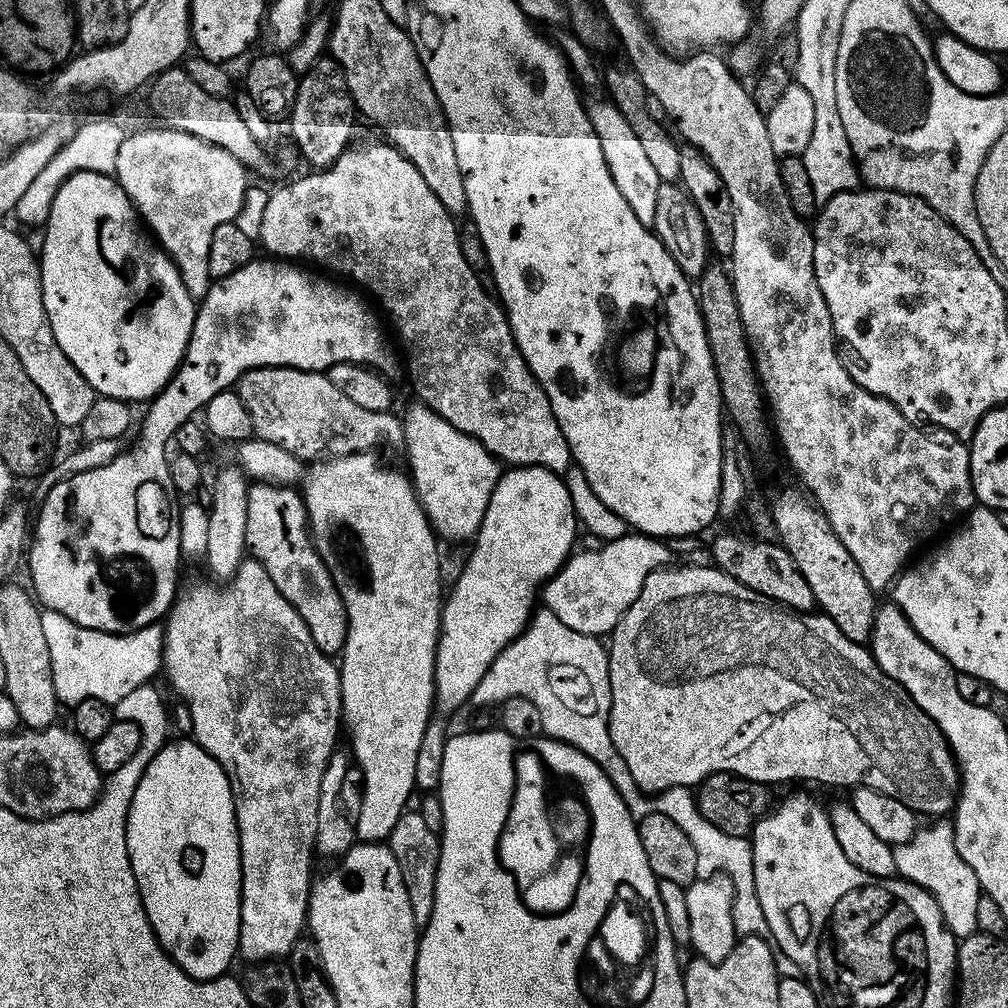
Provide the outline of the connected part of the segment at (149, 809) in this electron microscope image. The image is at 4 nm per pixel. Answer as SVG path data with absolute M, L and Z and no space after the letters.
M187 739L165 744L146 766L128 811L126 846L146 918L164 953L190 978L212 980L231 969L240 947L240 839L226 770L195 739Z

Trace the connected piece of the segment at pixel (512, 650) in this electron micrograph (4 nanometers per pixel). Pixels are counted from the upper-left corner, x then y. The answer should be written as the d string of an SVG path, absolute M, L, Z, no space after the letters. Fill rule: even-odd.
M537 609L524 633L509 642L500 651L498 658L494 658L490 670L486 670L482 682L478 682L471 703L476 706L499 706L515 696L530 698L530 702L538 706L538 714L542 714L542 726L555 739L582 750L582 754L594 758L594 762L602 766L618 794L628 803L633 817L657 812L666 814L666 818L674 818L674 823L685 832L686 838L694 842L694 850L698 850L697 879L726 873L734 882L734 926L737 935L760 937L775 947L774 936L770 934L770 926L766 923L762 906L758 905L757 891L754 889L751 843L745 837L724 834L706 822L696 805L692 788L671 788L652 795L641 792L630 770L626 768L622 754L614 750L608 729L612 705L608 654L607 647L599 637L570 630L558 621L558 616L552 611Z

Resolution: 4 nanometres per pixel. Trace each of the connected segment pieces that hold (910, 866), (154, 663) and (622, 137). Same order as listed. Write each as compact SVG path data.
M932 822L929 828L917 827L905 844L895 845L894 862L897 873L903 879L925 888L938 902L942 918L953 936L963 938L977 931L978 898L982 889L974 870L966 866L962 854L958 854L956 834L951 823Z
M51 610L40 613L43 633L50 652L50 666L53 670L54 690L61 705L75 706L86 698L98 698L115 705L130 690L138 690L138 686L149 683L155 672L159 673L164 659L164 630L159 623L139 628L136 632L103 632L93 628L83 628L70 618Z
M610 102L604 104L591 105L588 108L588 117L594 126L594 134L598 142L602 142L602 154L608 163L610 178L614 178L614 186L626 198L630 205L630 210L634 210L638 222L652 225L654 222L654 209L658 207L658 186L662 183L658 178L658 170L654 170L654 165L649 162L638 137L634 130L630 130L630 122L622 118L622 114Z

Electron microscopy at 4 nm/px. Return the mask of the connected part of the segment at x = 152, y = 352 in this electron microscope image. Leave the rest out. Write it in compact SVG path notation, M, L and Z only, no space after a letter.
M78 172L71 176L60 187L58 194L54 194L54 202L50 206L50 214L42 227L45 230L45 245L39 257L41 270L42 302L45 303L46 315L50 320L50 327L54 332L54 339L62 348L66 358L74 364L79 374L86 378L94 392L100 396L109 396L115 400L133 402L132 400L151 401L153 396L165 388L170 378L176 372L176 367L184 361L184 351L192 337L192 327L196 321L197 301L186 290L182 282L182 274L176 269L175 264L168 259L167 252L156 243L155 239L142 227L142 221L132 199L122 190L115 175L107 172Z

